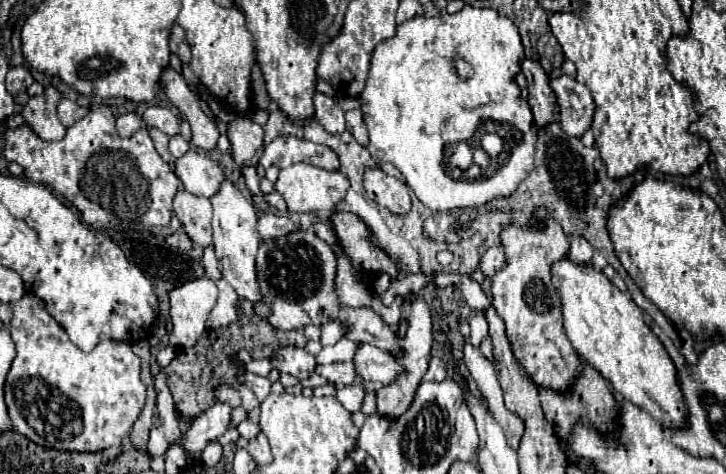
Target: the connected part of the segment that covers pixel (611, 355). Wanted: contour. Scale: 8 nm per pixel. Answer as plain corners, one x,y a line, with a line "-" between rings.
564,257
552,265
550,275
562,301
566,337
576,353
588,361
616,393
646,409
664,429
684,427
686,405
676,383
676,367
664,345
644,323
642,311
634,301
590,263
576,265

